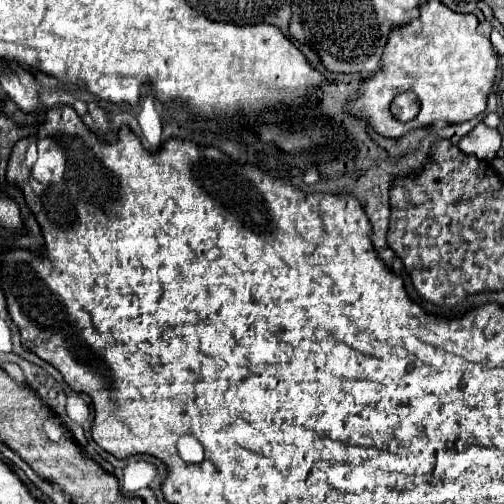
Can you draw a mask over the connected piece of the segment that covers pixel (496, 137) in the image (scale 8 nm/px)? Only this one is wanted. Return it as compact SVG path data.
M479 122L465 138L461 138L457 146L465 154L473 154L483 162L491 162L501 150L501 134L497 128L489 128L485 122Z

